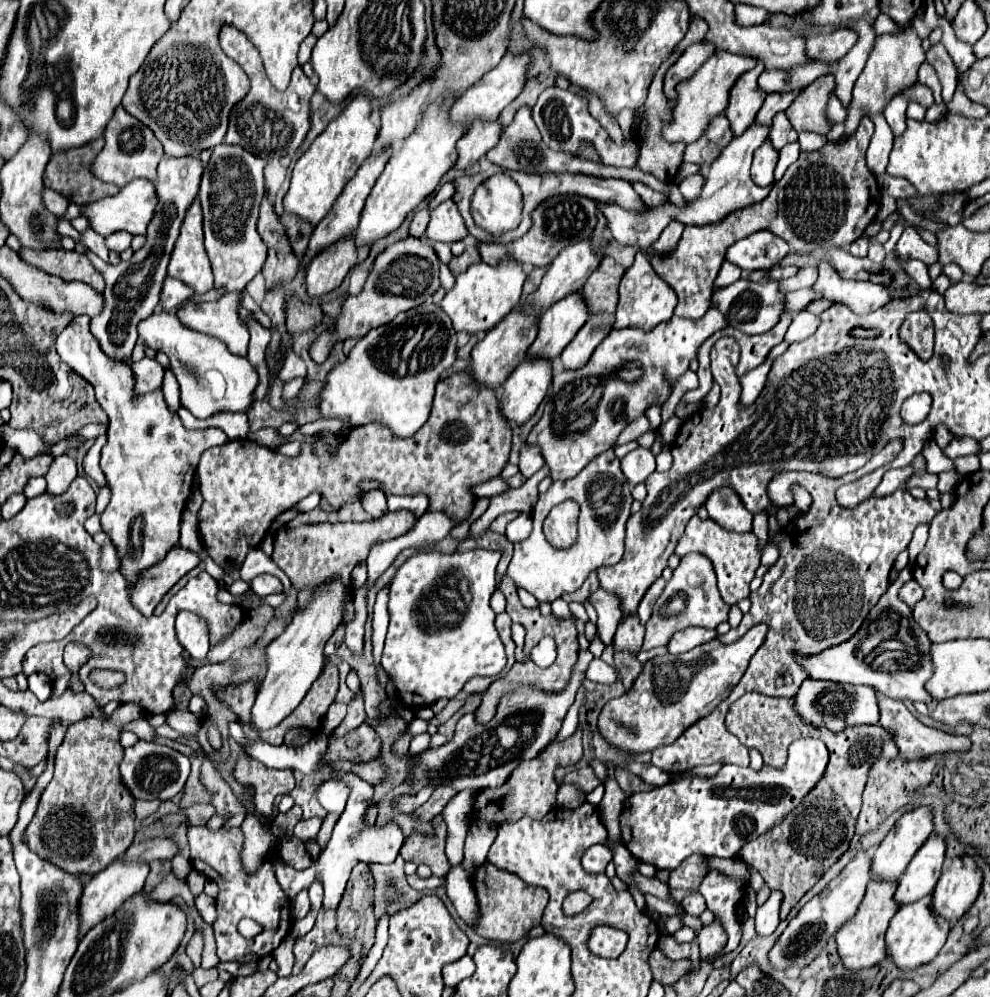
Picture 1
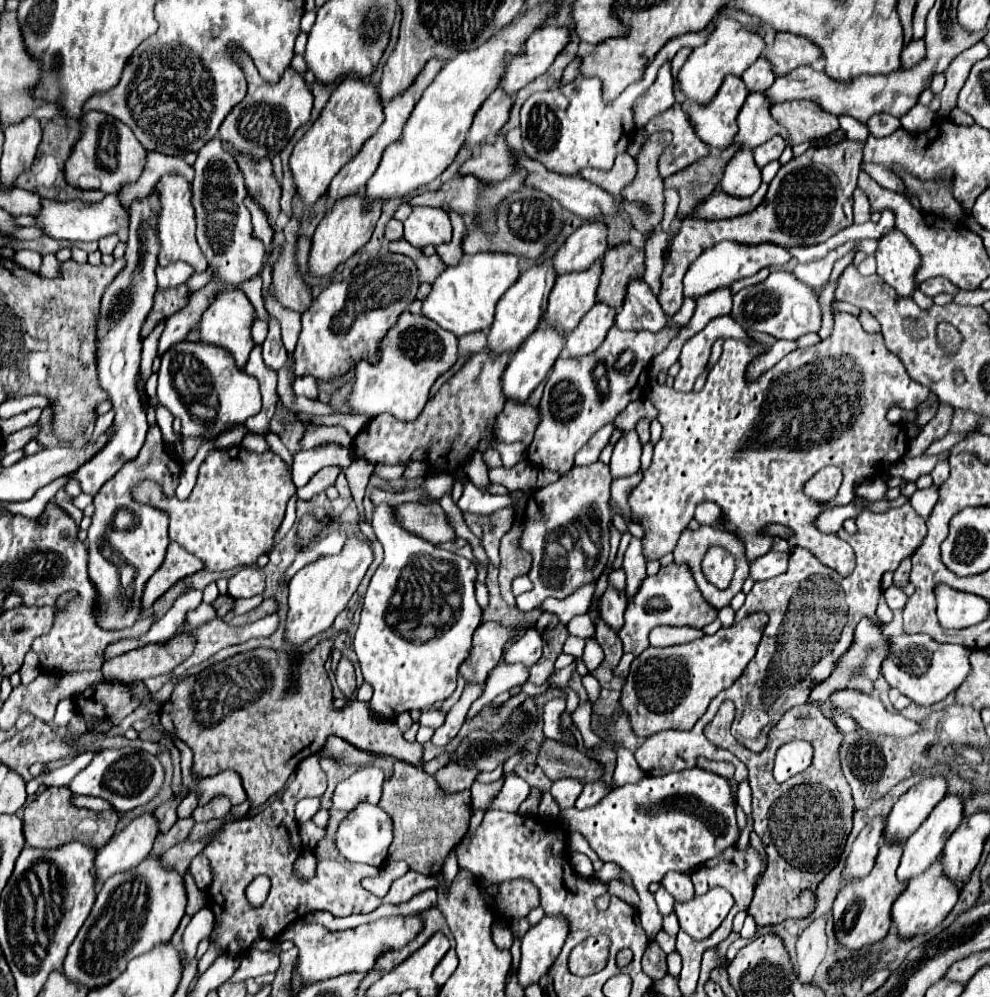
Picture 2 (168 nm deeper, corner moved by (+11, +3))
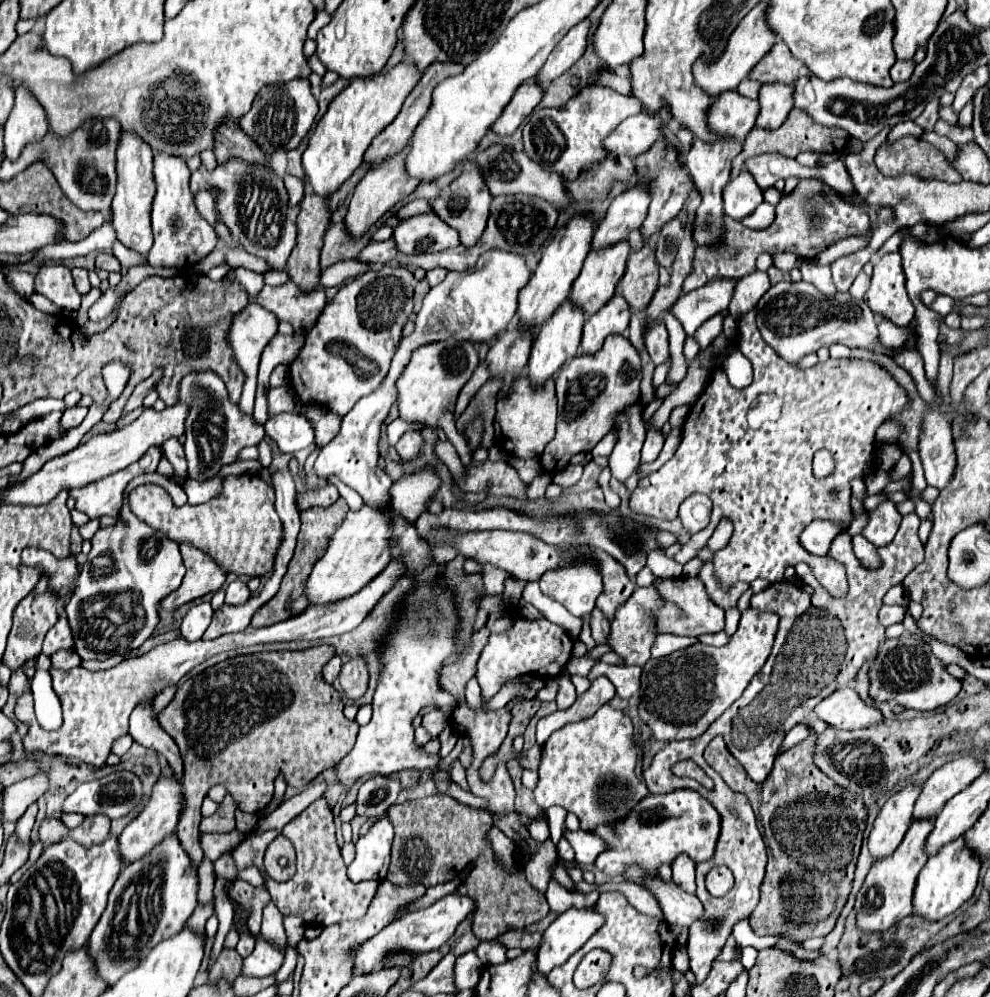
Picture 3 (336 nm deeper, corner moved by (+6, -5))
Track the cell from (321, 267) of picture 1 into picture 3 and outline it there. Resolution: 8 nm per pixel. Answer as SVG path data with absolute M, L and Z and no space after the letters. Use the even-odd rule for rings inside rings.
M406 150L394 154L392 158L382 160L380 164L376 164L372 170L368 170L368 174L362 178L362 182L356 186L356 192L352 196L348 214L344 218L348 232L354 238L360 238L368 228L372 228L396 202L404 200L408 194L412 194L416 190L416 186L420 184L418 178L410 178L406 174Z

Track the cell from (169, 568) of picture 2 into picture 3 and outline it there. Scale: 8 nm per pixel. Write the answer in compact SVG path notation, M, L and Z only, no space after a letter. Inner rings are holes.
M182 542L180 546L182 560L186 566L186 578L174 594L168 594L162 600L164 610L176 610L182 604L188 604L200 596L206 596L208 592L216 592L222 588L226 580L226 572L200 548L190 546L188 542Z

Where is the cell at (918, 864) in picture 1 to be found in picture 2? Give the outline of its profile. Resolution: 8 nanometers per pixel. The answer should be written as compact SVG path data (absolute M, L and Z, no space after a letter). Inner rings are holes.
M945 796L929 814L929 818L917 828L917 832L913 832L909 836L909 840L903 846L903 856L901 856L901 864L897 868L897 878L901 882L905 880L913 880L919 874L923 874L941 854L947 838L953 834L953 830L961 824L961 812L963 812L963 804L957 796Z

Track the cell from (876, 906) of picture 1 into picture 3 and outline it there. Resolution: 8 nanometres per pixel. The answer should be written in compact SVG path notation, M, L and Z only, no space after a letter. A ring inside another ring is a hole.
M916 818L904 836L902 844L894 850L894 854L880 858L872 864L862 890L858 892L856 906L854 910L858 912L858 928L878 932L878 930L888 930L902 918L912 914L912 896L916 888L916 878L922 870L922 866L928 860L928 854L924 852L924 844L928 834L934 828L934 818Z

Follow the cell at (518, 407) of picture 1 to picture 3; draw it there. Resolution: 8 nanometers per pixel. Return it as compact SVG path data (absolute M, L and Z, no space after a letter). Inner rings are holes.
M566 300L550 318L550 322L544 322L536 334L534 346L532 346L532 354L528 360L528 378L532 380L534 386L542 384L546 378L554 376L572 356L576 356L578 344L580 344L580 336L582 336L582 326L586 322L584 312L574 306L570 300Z

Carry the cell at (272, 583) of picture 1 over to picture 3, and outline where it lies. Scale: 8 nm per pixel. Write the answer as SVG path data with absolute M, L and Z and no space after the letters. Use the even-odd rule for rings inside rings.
M234 580L228 584L226 588L226 604L242 604L250 598L250 590L246 588L246 584L242 580Z

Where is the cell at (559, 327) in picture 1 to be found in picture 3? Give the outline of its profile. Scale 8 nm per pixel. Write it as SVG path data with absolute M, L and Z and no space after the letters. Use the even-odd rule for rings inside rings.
M628 240L606 246L602 250L592 250L586 256L584 268L572 286L570 302L582 308L586 316L592 316L596 310L600 310L606 300L614 296L614 288L624 276L628 254Z

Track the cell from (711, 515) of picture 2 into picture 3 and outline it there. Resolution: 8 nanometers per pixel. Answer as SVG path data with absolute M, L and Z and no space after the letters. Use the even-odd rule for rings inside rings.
M694 494L680 506L680 520L690 534L704 530L710 522L712 500L704 494Z

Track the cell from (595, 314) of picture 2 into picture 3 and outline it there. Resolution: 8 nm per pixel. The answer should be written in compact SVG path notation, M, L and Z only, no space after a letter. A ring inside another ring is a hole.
M614 294L606 306L602 306L596 314L592 314L582 332L582 352L598 352L610 334L622 334L628 328L630 322L630 310L626 300L620 294Z

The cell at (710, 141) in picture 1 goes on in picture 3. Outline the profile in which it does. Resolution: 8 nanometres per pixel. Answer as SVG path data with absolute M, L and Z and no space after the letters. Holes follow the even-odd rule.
M660 138L646 154L640 154L640 156L634 160L636 166L638 166L640 180L646 180L646 178L650 180L650 194L652 194L648 218L644 220L644 224L642 224L642 228L640 228L644 242L650 240L656 232L660 232L660 228L662 228L666 222L674 220L674 218L680 214L684 202L686 202L688 196L690 196L690 190L694 188L692 182L690 182L690 174L686 174L686 168L680 166L674 156L676 156L676 152L666 146L664 138Z

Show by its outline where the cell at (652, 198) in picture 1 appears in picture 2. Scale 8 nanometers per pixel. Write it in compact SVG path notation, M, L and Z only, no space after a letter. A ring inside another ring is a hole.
M619 154L615 158L615 164L611 170L595 170L595 168L587 168L581 170L581 176L585 176L585 180L589 182L597 182L597 186L611 190L611 194L619 196L623 192L625 186L629 186L635 178L635 160L629 154Z

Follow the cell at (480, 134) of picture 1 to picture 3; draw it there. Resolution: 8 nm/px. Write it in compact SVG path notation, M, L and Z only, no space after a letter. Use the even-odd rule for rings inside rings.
M536 78L526 80L516 90L516 94L512 96L510 104L504 108L498 122L494 122L492 130L500 136L514 134L514 130L522 124L522 120L542 102L542 96L544 96L544 86Z

